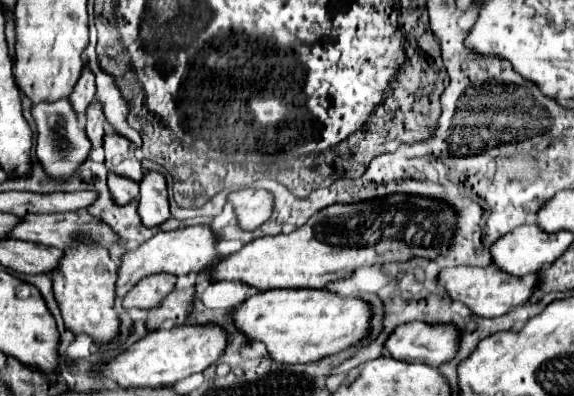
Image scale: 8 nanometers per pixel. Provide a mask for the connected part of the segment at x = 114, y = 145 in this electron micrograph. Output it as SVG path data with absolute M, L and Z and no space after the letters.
M107 128L103 148L105 148L105 166L109 168L109 172L129 176L137 182L141 180L143 168L141 168L141 162L135 158L137 146L133 142L129 142L129 140L125 140L125 136L113 132L113 128Z

